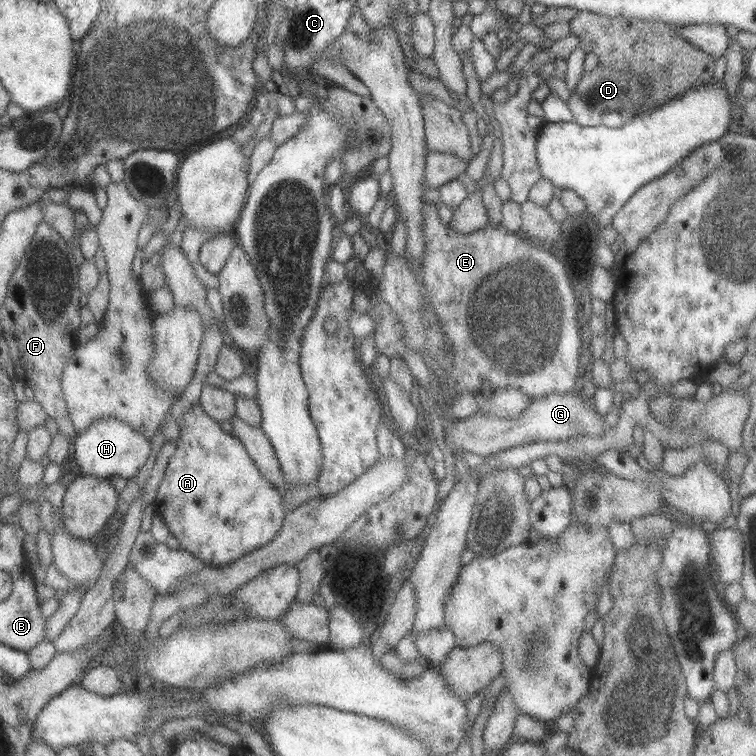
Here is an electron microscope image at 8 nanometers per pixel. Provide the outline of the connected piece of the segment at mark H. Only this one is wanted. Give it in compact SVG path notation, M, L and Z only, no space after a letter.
M113 417L94 420L73 439L73 458L81 474L100 479L109 480L111 476L131 479L147 460L149 451L150 441L146 437Z

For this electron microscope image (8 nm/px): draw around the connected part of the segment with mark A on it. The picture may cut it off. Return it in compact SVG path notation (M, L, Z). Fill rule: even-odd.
M198 404L183 412L176 422L179 427L176 447L165 464L152 504L171 536L179 543L178 548L191 554L195 560L205 562L206 566L222 566L271 542L284 520L282 493L286 487L273 487L273 483L267 482L251 462L241 442L231 432L224 433L218 422L211 420Z

